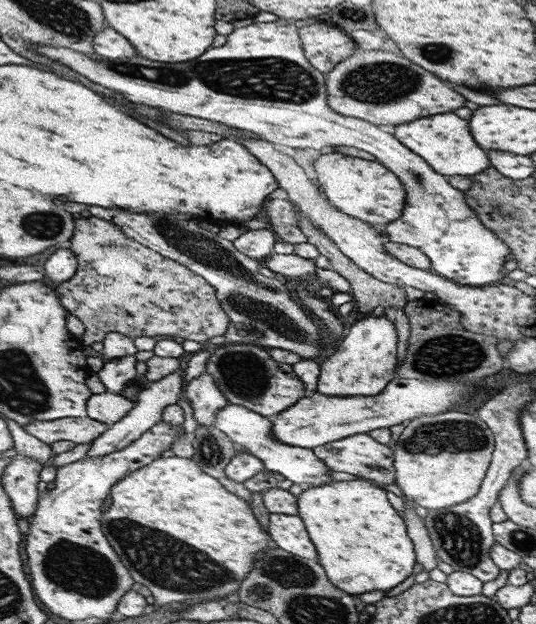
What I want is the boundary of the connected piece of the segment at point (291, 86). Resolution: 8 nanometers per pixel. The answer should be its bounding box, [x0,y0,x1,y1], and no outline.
[30,18,511,287]

